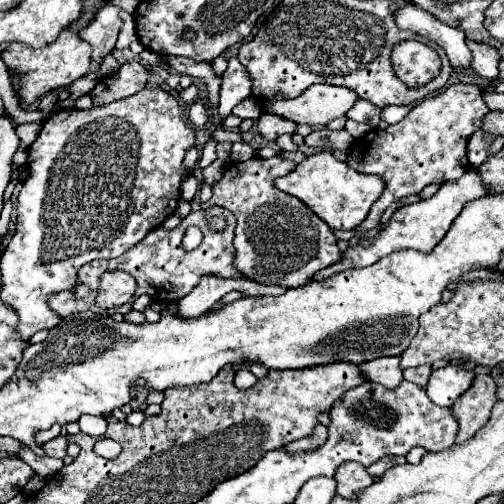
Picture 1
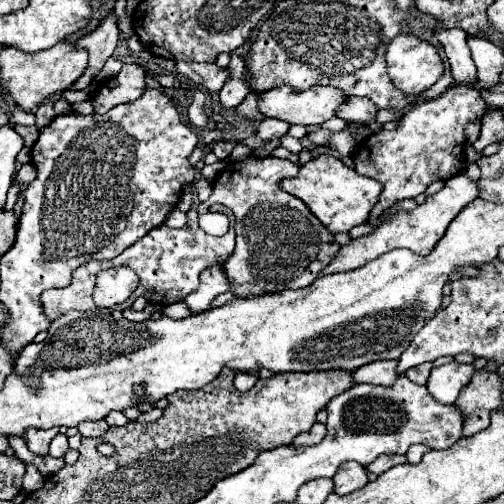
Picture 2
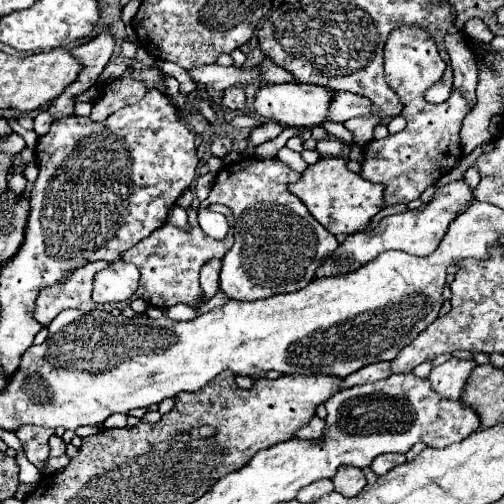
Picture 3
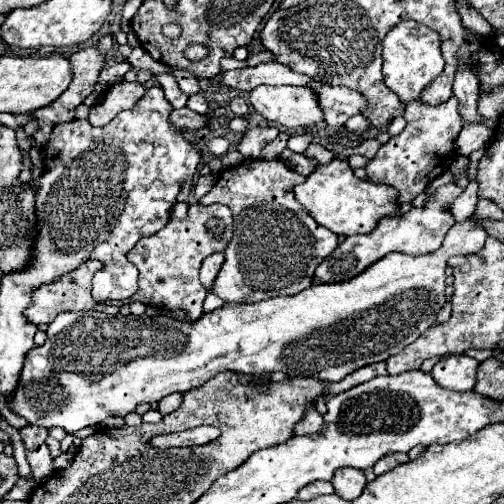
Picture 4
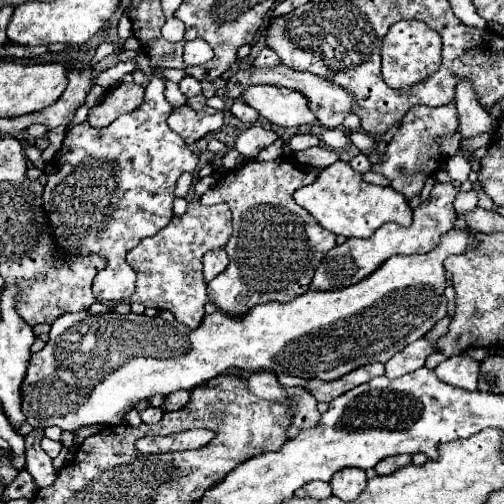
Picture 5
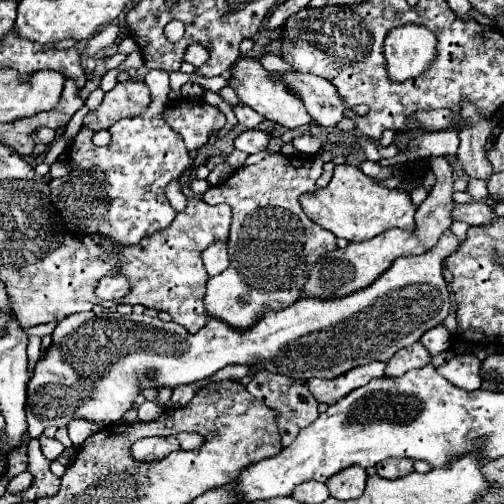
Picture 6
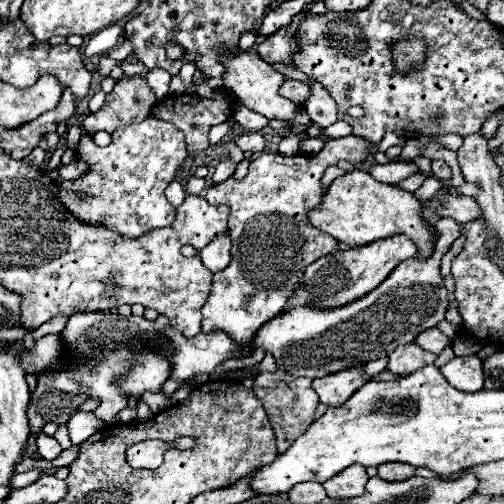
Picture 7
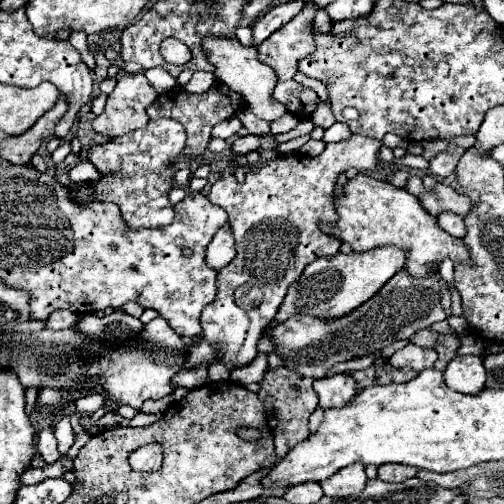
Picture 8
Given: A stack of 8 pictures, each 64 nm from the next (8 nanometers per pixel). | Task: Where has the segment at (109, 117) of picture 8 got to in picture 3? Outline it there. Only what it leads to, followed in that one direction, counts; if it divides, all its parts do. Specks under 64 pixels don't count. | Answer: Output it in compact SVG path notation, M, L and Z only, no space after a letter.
M128 68L124 72L122 78L110 82L104 86L104 94L98 102L94 102L92 106L92 114L90 118L100 122L100 120L106 120L110 114L114 114L116 110L124 108L124 106L130 106L130 104L136 104L142 100L142 96L146 94L146 82L138 82L138 80L132 80L132 74L134 70Z

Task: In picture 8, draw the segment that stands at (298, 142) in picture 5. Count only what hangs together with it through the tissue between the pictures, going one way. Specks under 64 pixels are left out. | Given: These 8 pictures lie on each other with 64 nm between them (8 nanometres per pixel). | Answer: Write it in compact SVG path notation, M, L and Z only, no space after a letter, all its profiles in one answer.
M310 140L310 142L306 142L304 146L302 146L302 154L306 154L306 156L318 156L318 154L322 154L324 152L324 148L326 148L326 144L322 142L322 140Z

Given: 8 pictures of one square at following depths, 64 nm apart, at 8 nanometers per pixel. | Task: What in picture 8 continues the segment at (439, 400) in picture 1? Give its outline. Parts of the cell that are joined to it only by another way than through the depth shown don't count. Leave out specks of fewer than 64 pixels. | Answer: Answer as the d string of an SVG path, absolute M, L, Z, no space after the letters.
M456 356L444 372L444 382L448 388L462 392L462 394L480 392L486 382L486 368L482 364L482 358Z

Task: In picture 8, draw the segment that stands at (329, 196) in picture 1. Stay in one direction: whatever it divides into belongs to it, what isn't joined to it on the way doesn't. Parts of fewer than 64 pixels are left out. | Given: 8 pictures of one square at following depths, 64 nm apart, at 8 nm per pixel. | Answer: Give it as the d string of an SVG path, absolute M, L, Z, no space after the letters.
M358 174L356 178L346 182L344 194L346 196L340 196L340 198L334 200L340 220L338 220L336 228L328 228L328 232L332 232L342 242L348 242L354 252L368 252L368 250L374 250L374 248L380 248L380 246L394 244L394 246L408 252L404 270L410 276L428 276L432 270L438 270L442 260L446 260L446 258L450 258L454 264L470 264L468 246L460 238L452 238L446 230L442 230L436 222L436 216L426 212L422 208L420 200L416 196L412 196L410 192L406 192L402 188L396 188L386 180L376 180L376 178L370 178L366 174Z

